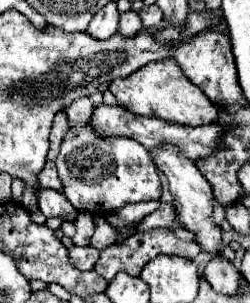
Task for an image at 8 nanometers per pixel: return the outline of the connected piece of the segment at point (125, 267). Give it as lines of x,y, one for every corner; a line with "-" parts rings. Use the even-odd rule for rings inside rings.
155,228
155,230
149,230
149,232
137,232
133,234
131,238
127,238
121,246
113,244
113,246
107,246
105,250
101,250
101,258
99,262
95,264
95,272
99,272
105,280
111,280
117,272
127,272
129,276
139,276
139,272
143,270
143,266
153,260
155,256
159,254
177,254
177,256
183,256
183,258
195,258
199,254
199,246
197,242
187,242
187,240
179,240
173,232
169,232
167,228

